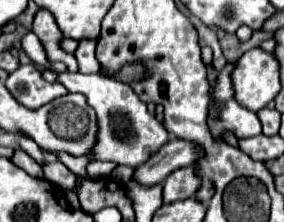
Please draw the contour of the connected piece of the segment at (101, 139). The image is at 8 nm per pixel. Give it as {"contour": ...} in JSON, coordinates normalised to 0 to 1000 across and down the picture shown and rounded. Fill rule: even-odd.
{"contour":[[[215,324],[201,333],[201,369],[222,378],[243,414],[285,414],[306,441],[306,468],[335,495],[342,532],[349,532],[349,604],[342,604],[342,640],[335,640],[335,676],[320,676],[320,694],[299,703],[250,703],[250,694],[208,694],[187,703],[173,685],[158,685],[158,703],[173,721],[208,721],[222,730],[236,757],[250,757],[250,775],[264,775],[282,824],[289,806],[317,802],[303,748],[327,721],[377,721],[377,730],[412,730],[412,739],[440,739],[461,757],[496,748],[504,730],[518,730],[539,694],[553,694],[574,649],[595,640],[595,604],[581,595],[574,559],[532,523],[518,505],[518,477],[489,450],[489,432],[461,405],[461,387],[391,360],[377,342],[356,333],[278,333],[278,324]]]}

